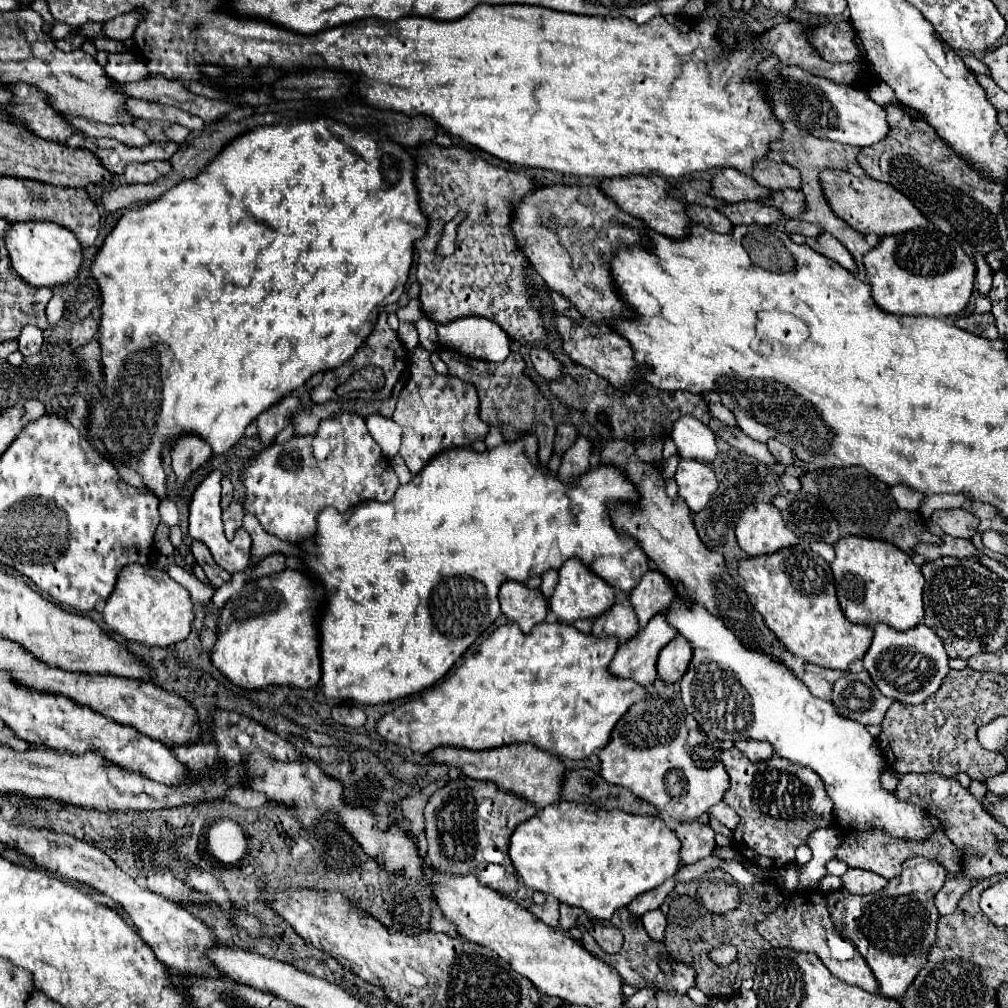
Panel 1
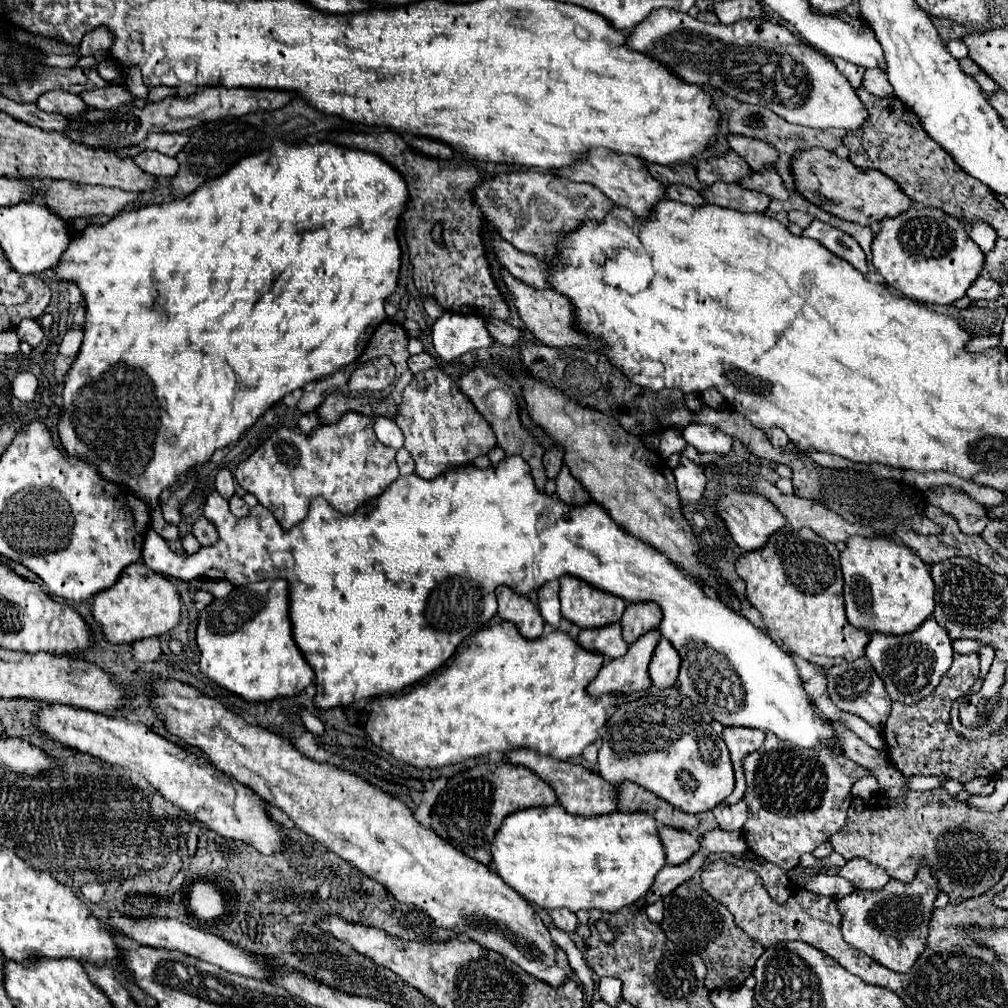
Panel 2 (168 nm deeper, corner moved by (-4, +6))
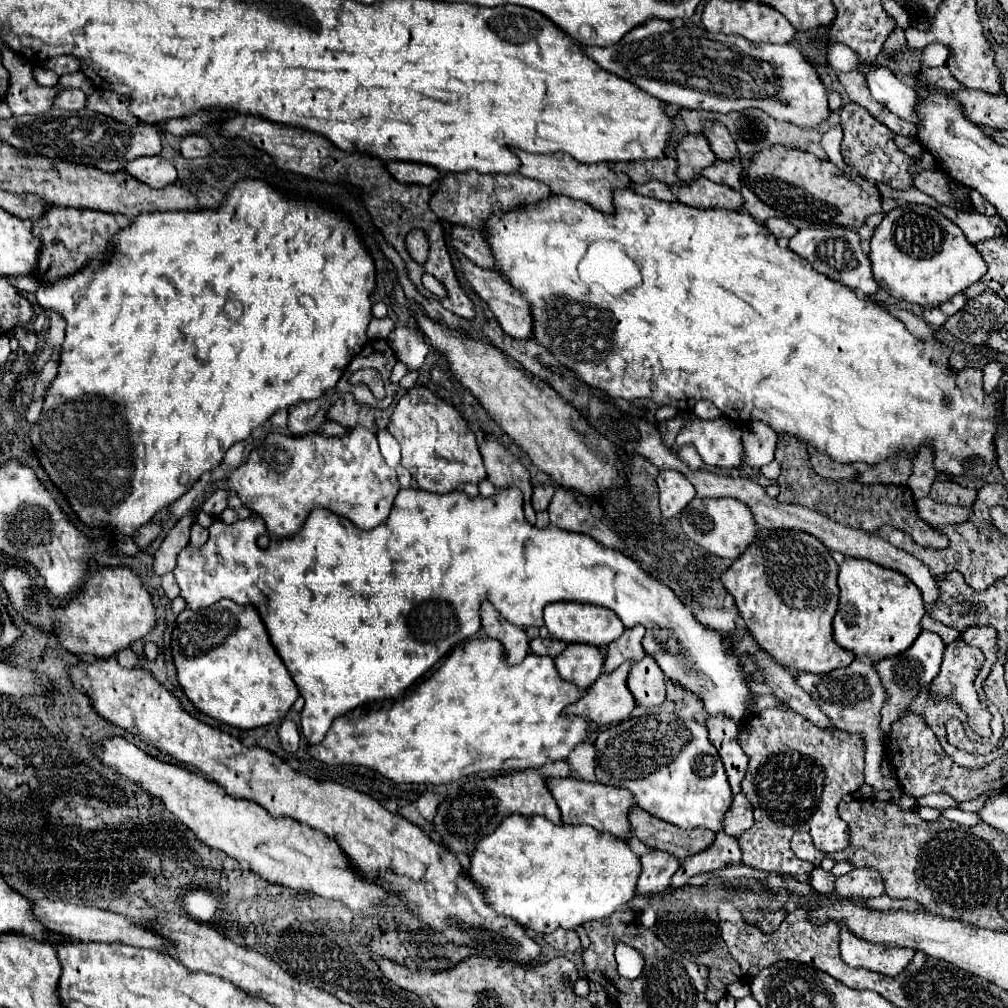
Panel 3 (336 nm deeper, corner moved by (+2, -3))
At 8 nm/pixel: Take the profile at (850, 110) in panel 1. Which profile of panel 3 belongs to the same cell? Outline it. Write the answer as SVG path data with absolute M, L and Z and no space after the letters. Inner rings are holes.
M651 18L635 26L619 44L607 48L583 48L601 68L613 72L625 80L631 80L647 94L681 108L699 108L711 112L733 112L759 108L779 122L789 122L799 128L813 128L825 122L831 114L827 102L827 88L817 70L803 58L803 54L791 44L753 44L737 34L711 34L703 26L675 28L669 20Z

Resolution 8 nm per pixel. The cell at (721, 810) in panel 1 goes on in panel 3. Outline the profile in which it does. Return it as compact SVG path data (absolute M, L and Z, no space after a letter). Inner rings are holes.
M739 794L733 798L731 808L725 812L723 818L723 832L727 832L733 838L739 838L745 830L749 830L753 824L753 808L749 804L749 800Z

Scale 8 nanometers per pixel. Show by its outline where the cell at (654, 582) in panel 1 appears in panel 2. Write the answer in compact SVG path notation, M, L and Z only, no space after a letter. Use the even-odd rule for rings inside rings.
M633 603L627 605L621 617L621 633L627 645L635 643L647 631L657 629L661 623L661 609L655 603Z

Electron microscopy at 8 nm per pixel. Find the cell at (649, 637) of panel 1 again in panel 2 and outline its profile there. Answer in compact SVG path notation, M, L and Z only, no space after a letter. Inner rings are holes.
M657 629L641 635L641 639L629 645L627 655L619 659L611 659L607 665L601 667L597 677L589 683L587 693L593 697L607 695L607 693L627 697L627 695L649 689L651 679L649 679L647 669L649 669L651 655L659 639L661 635Z

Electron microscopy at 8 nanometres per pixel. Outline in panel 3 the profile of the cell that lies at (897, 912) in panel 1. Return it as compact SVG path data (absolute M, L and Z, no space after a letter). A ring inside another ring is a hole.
M841 924L841 958L849 966L867 968L885 976L897 976L913 960L915 950L867 942Z

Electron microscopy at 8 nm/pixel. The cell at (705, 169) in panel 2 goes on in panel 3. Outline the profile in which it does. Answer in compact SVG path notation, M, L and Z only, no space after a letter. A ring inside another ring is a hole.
M687 136L677 146L677 162L679 162L677 176L683 182L691 184L701 176L701 172L707 166L717 162L717 156L703 136Z

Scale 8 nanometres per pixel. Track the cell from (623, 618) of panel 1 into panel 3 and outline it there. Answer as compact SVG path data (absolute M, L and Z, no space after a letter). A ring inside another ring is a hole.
M567 644L567 648L555 658L555 664L561 678L587 690L603 672L605 654L601 648L591 644Z

